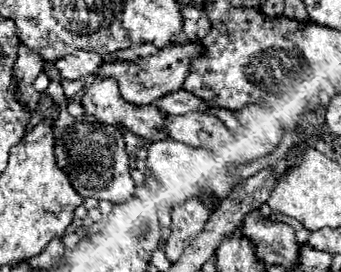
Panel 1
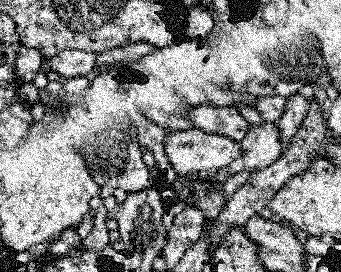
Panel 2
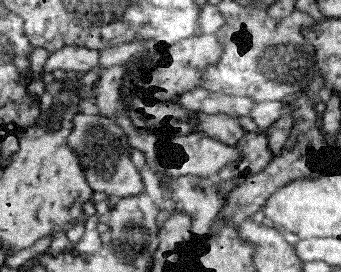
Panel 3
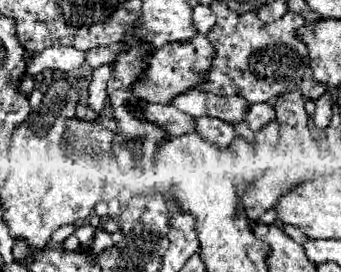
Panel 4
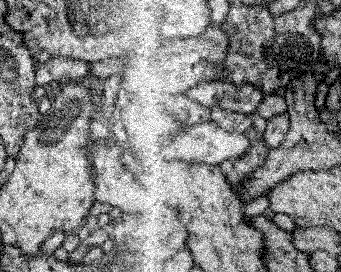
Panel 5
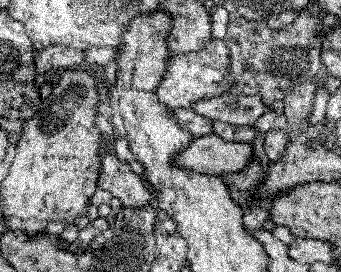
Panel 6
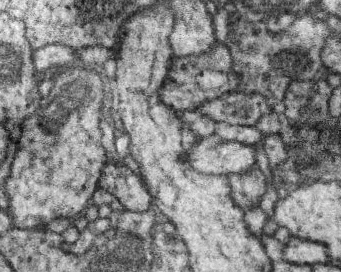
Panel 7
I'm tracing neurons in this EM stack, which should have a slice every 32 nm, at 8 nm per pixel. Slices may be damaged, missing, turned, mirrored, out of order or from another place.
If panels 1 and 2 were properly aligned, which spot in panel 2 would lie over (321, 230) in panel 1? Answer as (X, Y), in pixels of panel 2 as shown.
(321, 233)

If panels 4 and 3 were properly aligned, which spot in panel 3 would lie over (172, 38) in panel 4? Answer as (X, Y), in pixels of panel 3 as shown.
(182, 38)

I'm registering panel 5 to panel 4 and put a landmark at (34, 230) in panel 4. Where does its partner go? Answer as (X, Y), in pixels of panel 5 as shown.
(23, 241)

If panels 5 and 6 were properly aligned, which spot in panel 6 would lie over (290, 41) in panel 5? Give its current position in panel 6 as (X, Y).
(289, 52)

